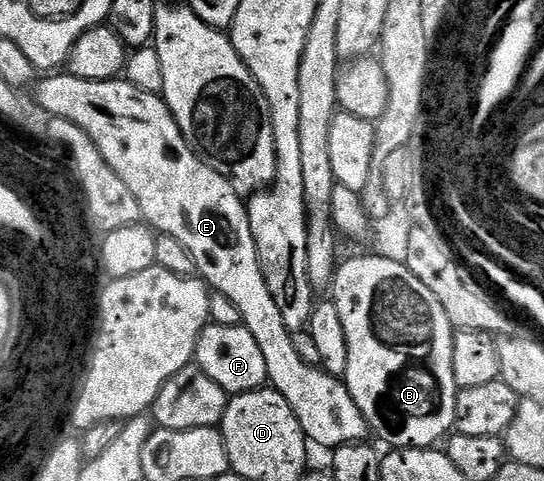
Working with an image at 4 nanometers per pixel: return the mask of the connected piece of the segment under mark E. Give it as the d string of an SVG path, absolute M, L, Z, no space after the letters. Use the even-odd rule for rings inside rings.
M61 73L46 74L42 78L45 80L41 79L36 84L38 87L35 98L38 105L44 109L46 116L66 119L85 131L103 155L103 160L107 161L107 165L118 174L119 180L125 182L134 195L135 201L141 206L144 222L154 232L170 235L181 243L193 258L196 274L204 279L216 294L227 297L233 302L235 309L239 309L240 326L246 327L251 337L255 337L259 350L263 352L263 361L267 361L269 383L273 390L281 394L283 401L291 405L295 417L299 417L299 425L306 440L313 445L318 443L321 447L329 447L328 449L357 445L368 440L365 438L370 438L369 426L359 405L355 405L349 386L320 366L305 363L303 357L295 353L295 345L291 345L291 332L286 327L283 313L279 313L279 305L275 305L275 297L271 297L271 289L267 289L267 281L261 272L255 237L251 237L246 200L228 179L211 169L187 145L175 117L160 94L139 89L121 77L87 81L83 77L68 73L57 74Z

